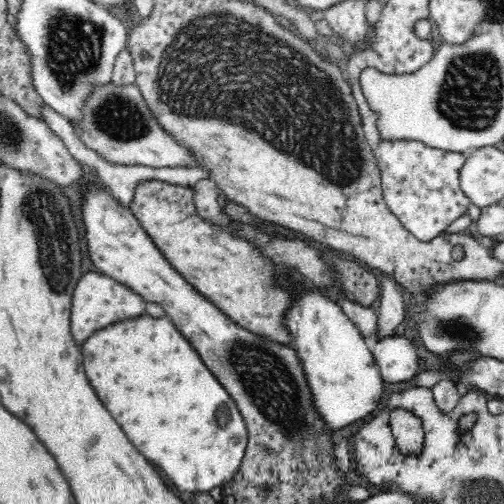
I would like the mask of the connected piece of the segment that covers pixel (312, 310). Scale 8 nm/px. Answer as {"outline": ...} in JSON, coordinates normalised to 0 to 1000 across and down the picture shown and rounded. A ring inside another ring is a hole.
{"outline":[[[603,587],[567,635],[585,665],[579,688],[599,706],[625,802],[665,853],[742,827],[770,770],[722,667],[677,609],[643,587]]]}

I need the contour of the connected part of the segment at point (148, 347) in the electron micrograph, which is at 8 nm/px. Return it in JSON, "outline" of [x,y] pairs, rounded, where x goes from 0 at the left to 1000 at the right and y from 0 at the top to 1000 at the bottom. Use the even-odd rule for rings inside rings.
{"outline":[[[282,619],[274,623],[274,627],[254,627],[254,631],[242,631],[242,635],[230,635],[214,645],[210,645],[206,651],[194,655],[188,659],[187,665],[181,667],[183,675],[175,673],[171,679],[175,683],[167,683],[167,690],[163,690],[163,702],[167,702],[167,734],[171,734],[171,746],[183,754],[183,766],[190,770],[190,778],[194,778],[194,786],[198,786],[198,794],[210,802],[210,810],[222,817],[222,825],[230,829],[230,837],[234,841],[242,841],[242,853],[250,857],[250,865],[258,869],[258,877],[306,921],[306,925],[313,925],[329,944],[333,944],[333,952],[341,952],[345,960],[351,964],[353,970],[359,974],[375,972],[377,976],[391,974],[393,976],[427,976],[431,978],[435,970],[438,970],[466,940],[472,937],[472,931],[476,929],[478,917],[482,915],[482,909],[486,907],[486,897],[490,895],[492,885],[492,853],[490,853],[490,841],[486,839],[484,827],[480,825],[480,819],[476,817],[476,812],[470,808],[470,798],[454,784],[454,778],[448,770],[444,770],[442,762],[437,762],[433,754],[429,754],[429,746],[409,730],[409,722],[401,718],[401,710],[393,706],[393,698],[381,690],[381,681],[369,671],[365,671],[363,659],[357,659],[353,651],[349,651],[349,645],[341,639],[341,633],[337,627],[327,623],[325,627],[313,627],[313,631],[306,631],[306,627],[294,625],[294,621]]]}

